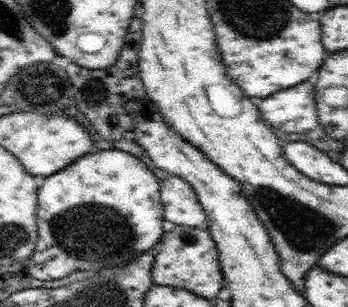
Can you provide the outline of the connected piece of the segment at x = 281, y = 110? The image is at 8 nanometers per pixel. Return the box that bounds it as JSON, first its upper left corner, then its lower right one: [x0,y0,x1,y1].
[258,81,320,133]

